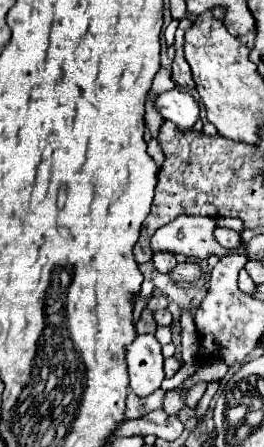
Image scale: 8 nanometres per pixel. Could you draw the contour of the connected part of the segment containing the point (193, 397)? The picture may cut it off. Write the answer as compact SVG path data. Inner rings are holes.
M204 381L198 382L195 384L187 393L186 397L186 404L188 407L194 409L201 397L204 395L206 388L207 388L207 383Z

